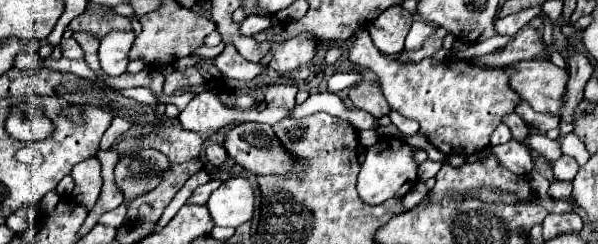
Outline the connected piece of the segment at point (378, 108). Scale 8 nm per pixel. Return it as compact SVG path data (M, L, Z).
M362 80L358 86L350 88L348 98L354 102L356 108L366 110L370 114L374 114L376 118L386 116L390 112L390 106L386 102L386 98L382 96L380 90L380 82L378 80Z

